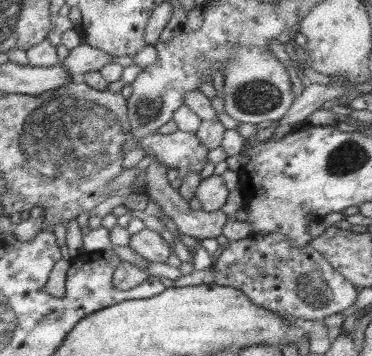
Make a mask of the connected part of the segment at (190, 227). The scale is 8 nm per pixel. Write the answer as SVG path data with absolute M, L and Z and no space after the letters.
M153 162L153 165L149 165L145 194L161 206L167 219L171 219L183 235L201 240L219 237L230 216L226 216L222 210L191 210L188 201L171 186L166 176L167 169L163 164Z

